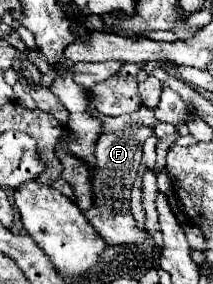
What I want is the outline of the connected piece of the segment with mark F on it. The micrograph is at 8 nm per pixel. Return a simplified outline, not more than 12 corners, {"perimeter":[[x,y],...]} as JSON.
{"perimeter":[[148,127],[96,143],[94,203],[84,211],[110,245],[138,245],[130,193]]}

